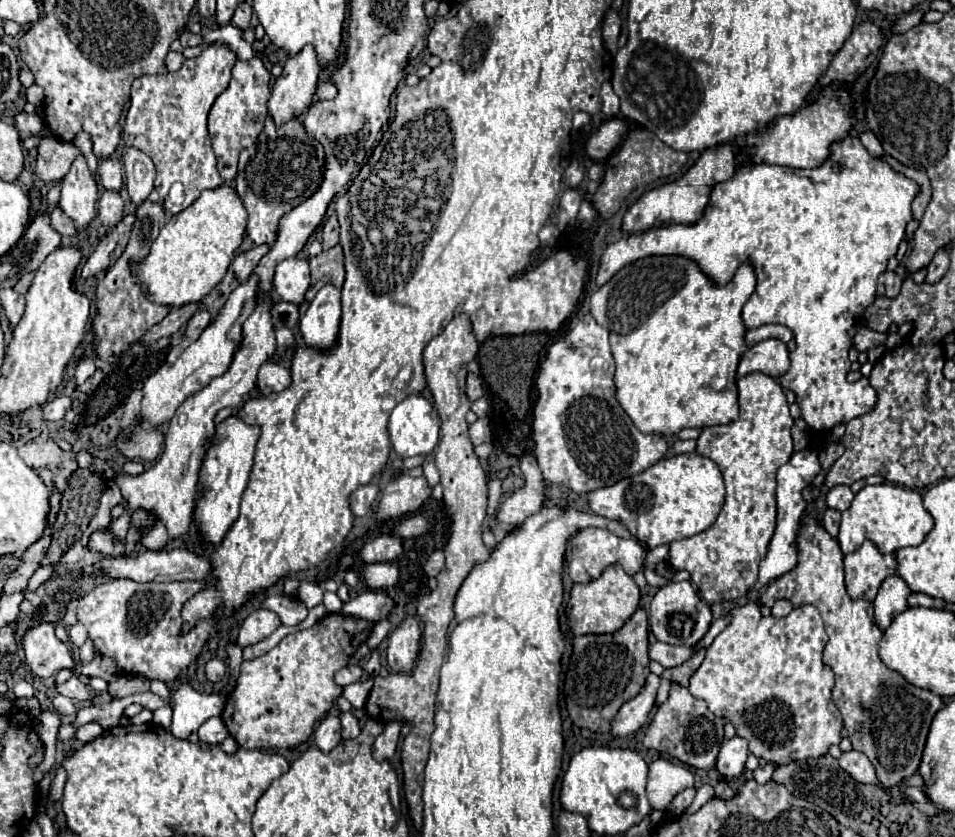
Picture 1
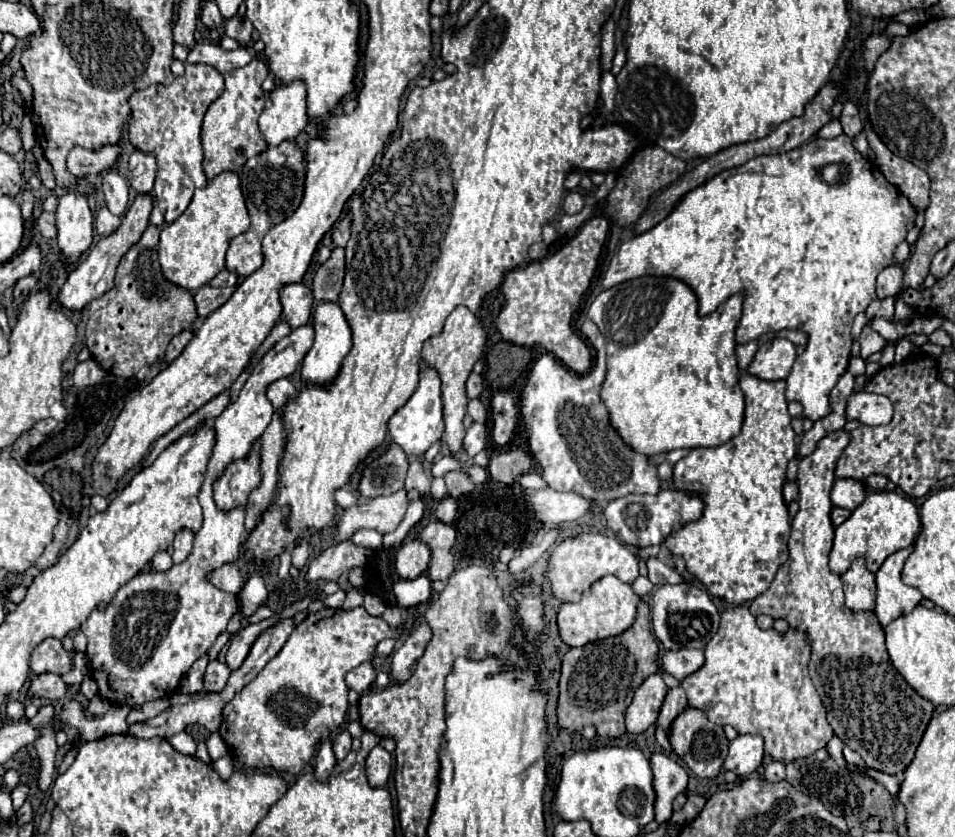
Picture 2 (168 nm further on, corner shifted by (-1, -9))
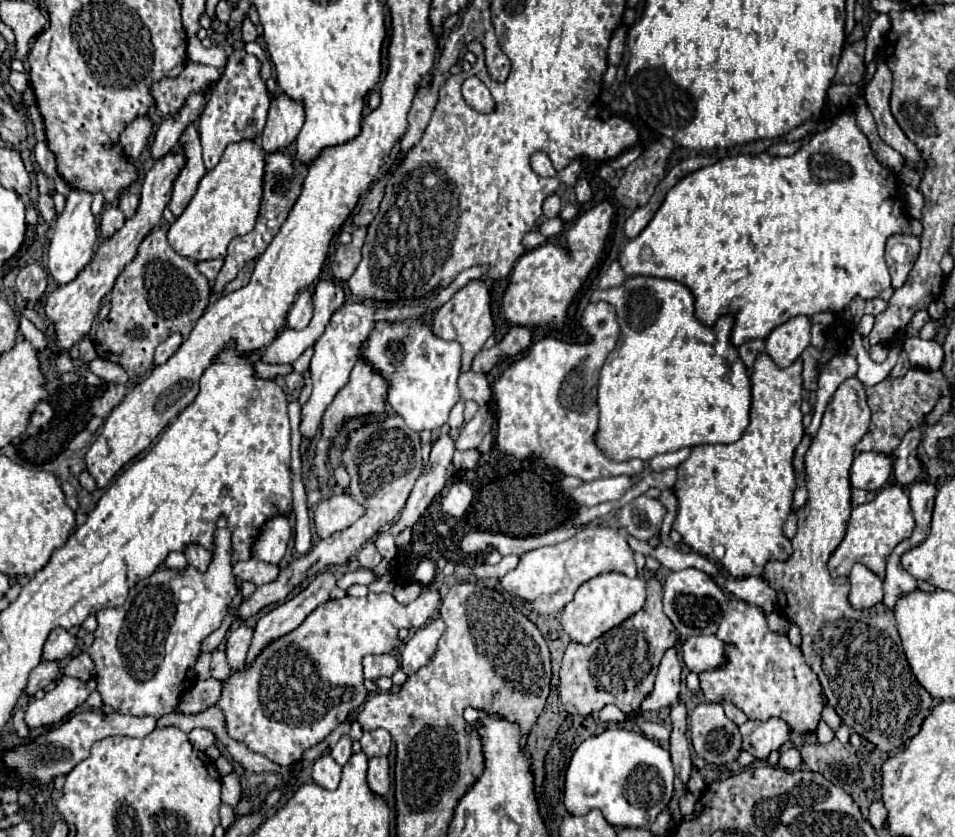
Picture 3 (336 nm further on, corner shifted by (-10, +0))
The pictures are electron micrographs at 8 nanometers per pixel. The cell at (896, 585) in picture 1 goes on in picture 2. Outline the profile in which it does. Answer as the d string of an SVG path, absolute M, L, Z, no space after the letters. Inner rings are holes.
M915 545L899 549L893 555L889 555L875 575L875 583L877 583L875 615L879 617L879 623L883 627L895 621L897 617L913 611L923 599L923 595L915 587L909 587L901 581L903 563L911 555L913 547Z

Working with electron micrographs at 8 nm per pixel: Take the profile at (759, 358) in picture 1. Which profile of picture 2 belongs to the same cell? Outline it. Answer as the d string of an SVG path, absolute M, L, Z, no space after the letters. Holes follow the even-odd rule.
M775 337L757 349L755 359L749 365L749 373L765 381L787 379L795 357L797 357L795 345L789 339Z

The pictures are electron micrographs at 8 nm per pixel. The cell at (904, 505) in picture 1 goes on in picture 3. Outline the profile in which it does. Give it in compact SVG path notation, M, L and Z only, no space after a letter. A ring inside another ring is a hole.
M896 484L886 486L874 496L872 502L866 502L866 504L860 504L860 506L852 508L852 516L848 520L846 536L840 542L840 546L836 548L836 552L832 554L832 558L828 560L828 570L834 576L848 576L852 566L856 562L862 562L874 574L878 574L882 578L890 552L902 540L910 538L912 530L914 530L914 516L912 516L908 494Z

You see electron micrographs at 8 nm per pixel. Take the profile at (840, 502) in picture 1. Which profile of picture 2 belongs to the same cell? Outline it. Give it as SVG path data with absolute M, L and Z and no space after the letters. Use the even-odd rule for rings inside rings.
M845 477L845 479L837 479L835 485L833 485L833 491L831 491L831 501L835 507L843 507L843 509L857 509L867 497L867 487L863 481L859 479L851 479L851 477Z

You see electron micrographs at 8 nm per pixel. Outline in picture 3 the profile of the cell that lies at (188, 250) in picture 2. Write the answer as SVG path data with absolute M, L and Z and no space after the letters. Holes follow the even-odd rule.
M238 142L232 144L224 150L224 156L220 164L212 170L206 172L206 176L200 180L198 190L182 216L176 218L174 224L168 228L168 242L170 246L184 258L190 258L192 262L204 262L204 260L216 260L216 258L226 258L226 248L232 238L248 234L258 216L260 208L260 198L262 198L262 178L264 178L264 152L256 142Z

